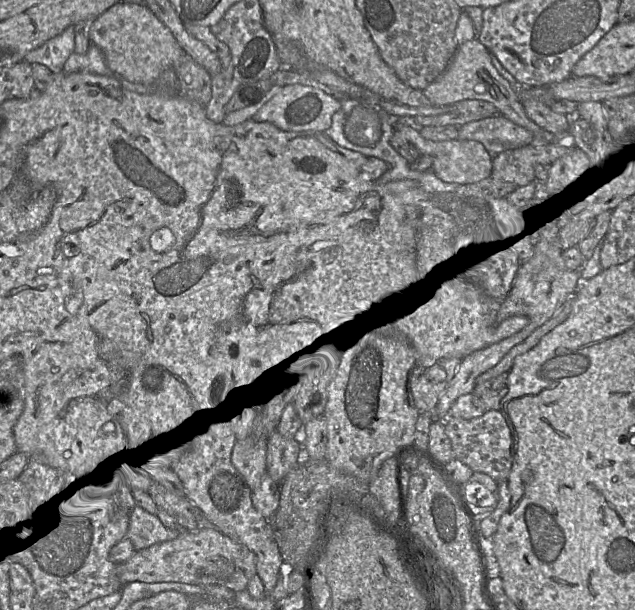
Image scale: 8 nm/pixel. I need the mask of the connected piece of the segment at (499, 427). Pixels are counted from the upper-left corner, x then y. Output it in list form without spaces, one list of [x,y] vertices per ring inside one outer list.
[[[500,410],[486,411],[482,416],[465,420],[452,416],[436,417],[444,421],[445,433],[449,437],[454,458],[460,460],[473,472],[485,473],[497,483],[507,480],[512,466],[511,430]]]

